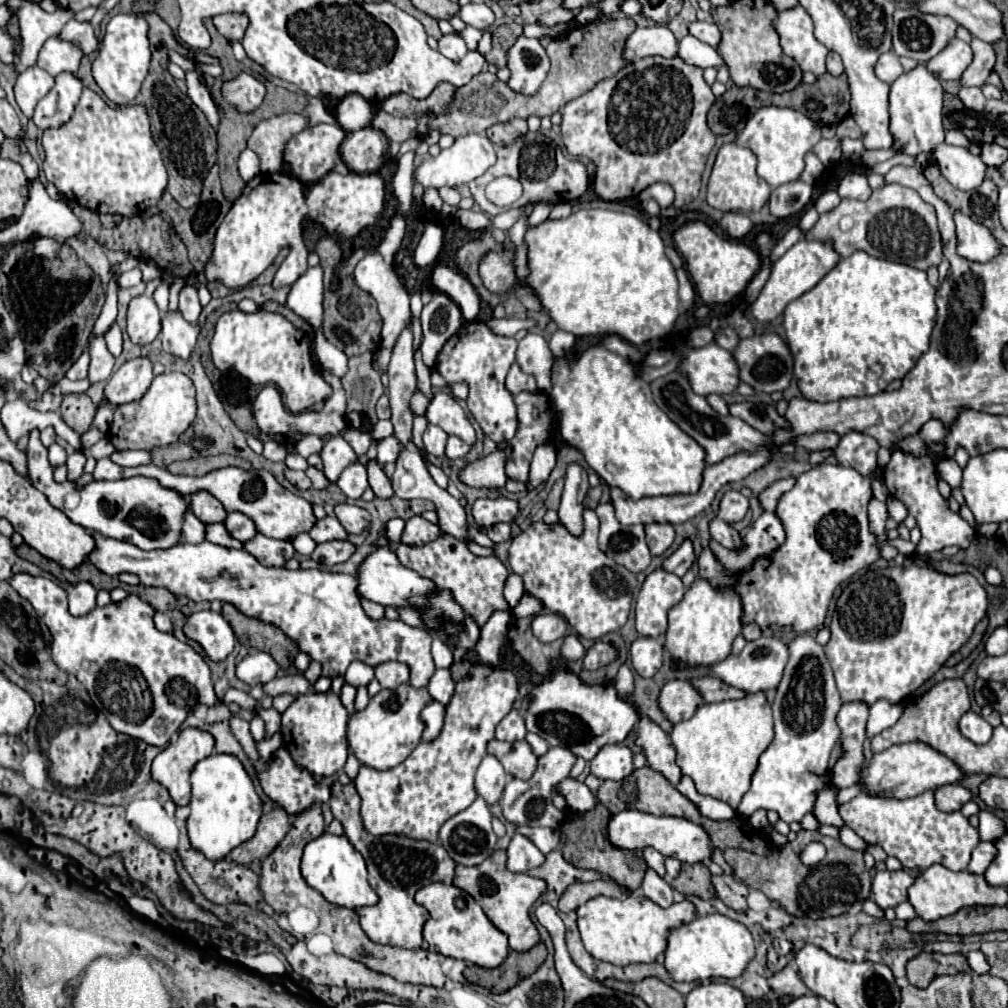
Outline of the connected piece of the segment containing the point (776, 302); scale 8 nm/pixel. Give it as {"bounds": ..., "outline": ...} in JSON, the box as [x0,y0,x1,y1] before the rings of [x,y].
{"bounds":[750,240,842,322],"outline":[[[798,240],[772,268],[772,274],[760,292],[758,300],[750,306],[750,312],[760,322],[770,322],[776,316],[782,314],[782,310],[796,298],[800,298],[804,292],[812,290],[838,262],[842,256],[834,250],[832,240]]]}

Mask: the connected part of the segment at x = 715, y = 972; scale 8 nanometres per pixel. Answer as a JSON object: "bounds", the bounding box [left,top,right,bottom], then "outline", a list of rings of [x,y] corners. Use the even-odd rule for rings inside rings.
{"bounds":[664,914,754,982],"outline":[[[722,914],[694,918],[690,924],[670,930],[664,966],[676,982],[694,982],[708,978],[738,978],[754,958],[754,940],[748,928]]]}

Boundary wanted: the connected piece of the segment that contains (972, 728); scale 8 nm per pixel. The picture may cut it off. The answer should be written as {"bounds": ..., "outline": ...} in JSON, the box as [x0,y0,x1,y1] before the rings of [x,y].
{"bounds":[960,712,994,744],"outline":[[[966,712],[960,718],[960,730],[974,744],[986,744],[990,740],[994,728],[986,720],[982,720],[982,716],[978,716],[974,712]]]}

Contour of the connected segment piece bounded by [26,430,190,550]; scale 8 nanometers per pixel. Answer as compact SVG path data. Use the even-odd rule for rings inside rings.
M40 430L30 432L28 442L28 476L30 482L46 494L48 502L62 510L72 522L84 526L90 532L98 532L102 536L110 536L116 540L126 540L136 544L142 550L154 550L154 548L170 548L176 542L182 542L180 528L182 528L182 516L190 510L188 502L174 490L168 490L160 486L152 478L128 478L128 480L116 480L116 482L92 482L82 488L78 488L74 482L56 484L52 478L52 468L48 462L48 450L40 442Z

